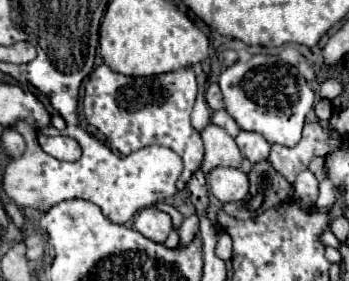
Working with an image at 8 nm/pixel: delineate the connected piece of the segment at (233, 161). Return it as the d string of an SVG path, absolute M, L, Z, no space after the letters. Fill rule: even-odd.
M209 123L199 131L203 145L205 145L205 159L203 159L203 173L211 171L213 167L235 167L241 169L243 155L235 143L235 139L217 125Z

